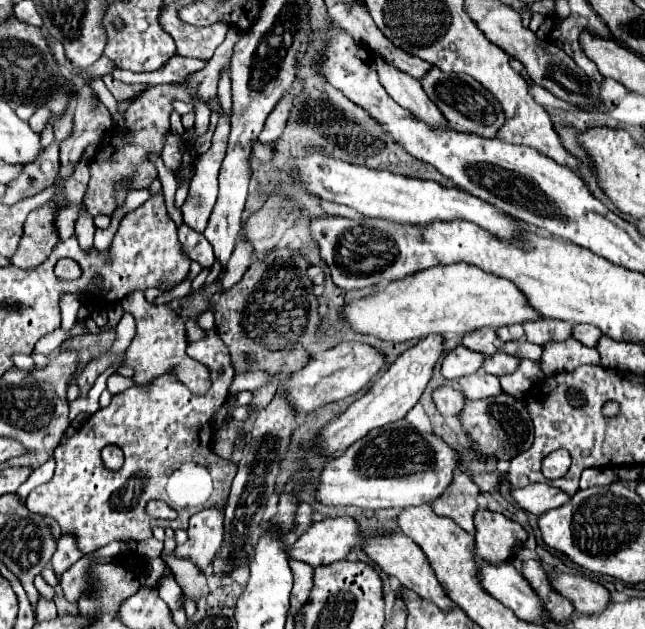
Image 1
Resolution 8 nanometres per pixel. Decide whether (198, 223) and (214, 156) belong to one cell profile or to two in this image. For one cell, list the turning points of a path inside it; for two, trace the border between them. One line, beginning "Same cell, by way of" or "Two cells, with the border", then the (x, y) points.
Same cell, by way of (209, 167)

